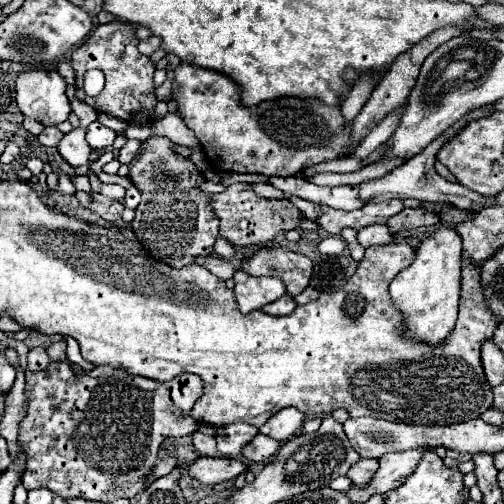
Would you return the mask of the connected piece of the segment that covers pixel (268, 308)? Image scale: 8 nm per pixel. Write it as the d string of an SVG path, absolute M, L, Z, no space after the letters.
M282 296L280 300L266 304L262 310L264 310L266 314L272 314L272 316L286 316L286 314L290 314L294 308L296 308L296 304L294 304L292 296Z

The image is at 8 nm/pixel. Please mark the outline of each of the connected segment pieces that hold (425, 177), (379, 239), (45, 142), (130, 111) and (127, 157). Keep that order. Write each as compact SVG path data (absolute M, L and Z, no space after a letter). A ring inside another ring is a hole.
M484 106L484 108L478 108L478 110L470 112L468 116L464 116L464 120L456 122L452 128L448 128L448 132L444 132L444 134L438 136L432 144L428 144L428 148L424 148L424 152L420 152L420 156L414 156L414 158L408 160L406 164L402 164L402 166L398 166L396 170L384 174L382 178L366 180L366 182L358 184L358 198L360 198L362 202L388 202L388 200L392 200L392 198L400 198L400 200L404 200L404 198L416 198L416 200L426 200L426 202L450 202L450 204L456 206L456 208L472 210L472 212L480 210L482 206L488 206L488 204L492 202L492 198L484 198L484 196L480 196L480 194L476 194L476 192L472 192L472 190L468 190L468 188L462 188L460 184L452 184L452 182L444 180L442 176L436 174L434 164L432 164L432 160L436 160L438 150L446 144L448 138L452 138L452 136L458 134L458 130L460 130L460 126L462 126L464 122L472 122L472 120L484 118L484 116L488 116L488 114L492 114L492 106Z
M372 224L372 226L366 226L358 232L358 242L364 246L364 248L370 248L370 246L378 246L378 244L390 244L394 238L392 234L388 232L386 224Z
M48 126L48 128L44 128L44 132L38 136L38 142L42 144L42 146L48 146L48 148L52 148L52 146L58 146L58 142L62 140L62 132L56 128L56 126Z
M120 20L100 24L88 36L88 40L80 48L76 48L72 54L72 66L76 72L76 98L86 102L88 106L92 106L96 112L106 112L116 118L130 120L134 124L150 124L152 106L156 104L154 82L152 82L152 74L156 68L148 56L142 56L136 50L136 44L138 44L138 38L134 36L132 24L120 22ZM90 68L98 68L106 76L104 90L94 98L86 96L82 90L82 78L86 74L86 70L90 70Z
M128 140L128 142L126 142L122 148L120 148L120 154L118 154L118 160L120 160L120 164L126 164L126 162L130 162L130 160L132 160L132 156L138 152L140 144L142 144L142 142L138 142L138 140Z

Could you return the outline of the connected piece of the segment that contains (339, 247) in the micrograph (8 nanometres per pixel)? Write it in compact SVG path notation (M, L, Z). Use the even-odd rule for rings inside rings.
M328 237L321 240L318 249L322 254L329 256L339 256L346 248L346 242L340 237Z

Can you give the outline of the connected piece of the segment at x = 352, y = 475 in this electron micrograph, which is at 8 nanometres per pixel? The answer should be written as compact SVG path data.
M358 460L350 470L348 470L348 478L354 482L354 486L366 488L372 482L372 476L376 474L378 468L378 460Z

